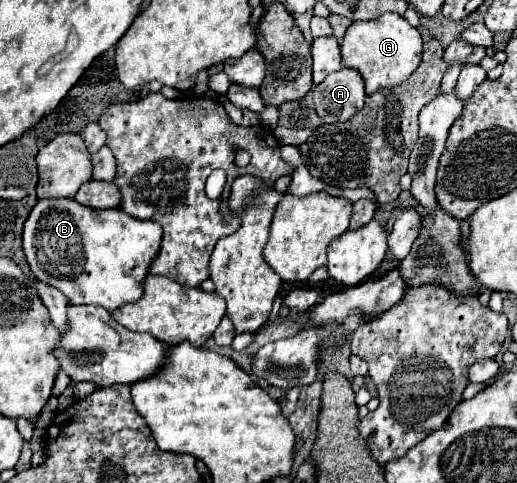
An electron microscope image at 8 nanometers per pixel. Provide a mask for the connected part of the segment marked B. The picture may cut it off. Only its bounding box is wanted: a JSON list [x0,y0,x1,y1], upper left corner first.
[23,198,163,312]

